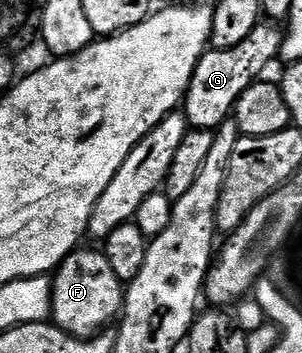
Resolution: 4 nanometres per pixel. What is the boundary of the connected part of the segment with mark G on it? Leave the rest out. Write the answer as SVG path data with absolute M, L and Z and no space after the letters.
M262 21L255 29L251 29L247 41L239 41L239 45L231 49L206 50L195 65L195 73L183 100L183 114L188 119L190 128L202 127L213 131L232 116L233 107L241 94L264 76L261 74L273 58L276 60L280 56L282 34L280 26Z

